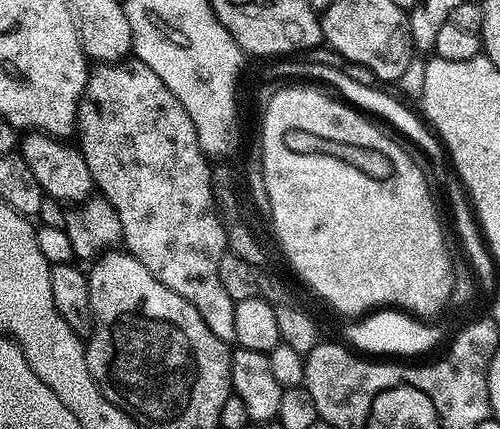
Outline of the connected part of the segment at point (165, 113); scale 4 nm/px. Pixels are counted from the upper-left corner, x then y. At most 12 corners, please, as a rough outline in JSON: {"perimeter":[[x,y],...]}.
{"perimeter":[[134,58],[92,67],[77,124],[123,124],[123,180],[171,184],[171,248],[228,251],[209,157]]}

